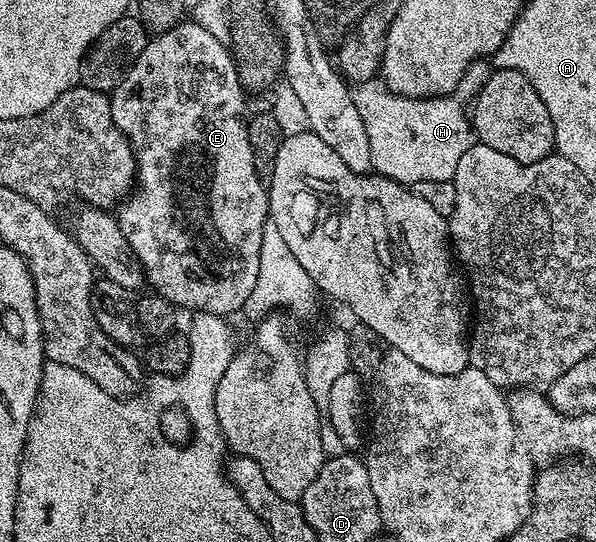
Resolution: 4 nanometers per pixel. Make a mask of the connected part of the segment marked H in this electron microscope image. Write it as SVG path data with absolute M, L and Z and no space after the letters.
M380 80L359 83L354 97L370 140L372 170L405 184L451 181L462 152L474 142L469 111L466 106L464 110L458 95L453 92L435 97L409 96L396 93Z

